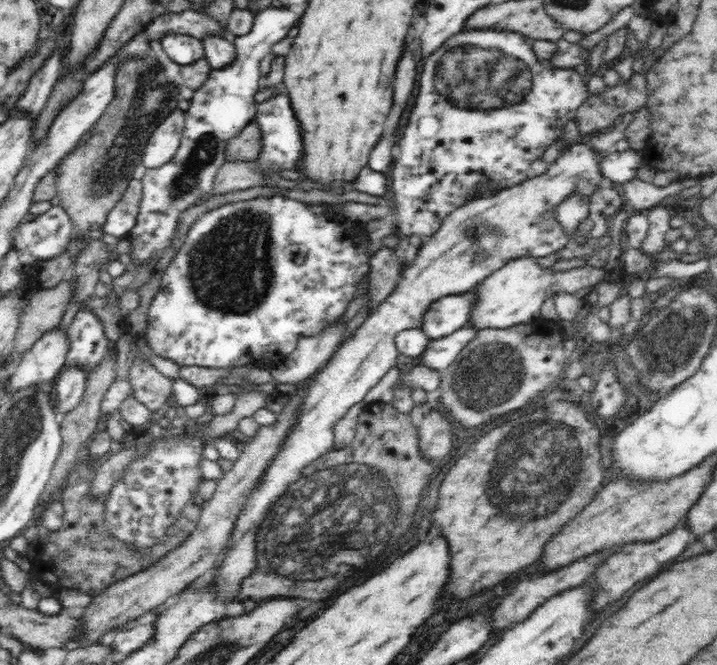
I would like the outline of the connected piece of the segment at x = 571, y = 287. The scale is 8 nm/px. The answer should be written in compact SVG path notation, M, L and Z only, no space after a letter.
M521 256L520 260L508 261L473 289L478 292L478 300L474 302L474 312L467 326L478 332L487 328L507 329L520 323L532 322L534 318L541 316L540 306L544 298L560 293L590 296L596 286L605 280L604 275L604 268L587 264L562 274L554 274L548 268L542 270L534 262L534 257Z

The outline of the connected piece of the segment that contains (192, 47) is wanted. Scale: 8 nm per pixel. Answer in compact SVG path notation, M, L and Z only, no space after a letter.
M168 34L160 40L164 53L179 66L192 65L205 58L204 44L186 34Z

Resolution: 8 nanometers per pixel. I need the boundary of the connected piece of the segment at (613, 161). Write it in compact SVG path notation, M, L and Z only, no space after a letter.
M612 149L604 155L602 162L602 174L604 179L610 180L613 184L621 187L628 180L637 176L637 170L644 166L642 153L628 149L625 152L618 152Z

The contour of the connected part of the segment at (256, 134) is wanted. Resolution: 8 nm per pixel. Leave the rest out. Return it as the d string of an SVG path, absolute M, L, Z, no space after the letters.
M256 120L248 123L244 130L227 140L226 160L256 160L261 153L261 130Z

